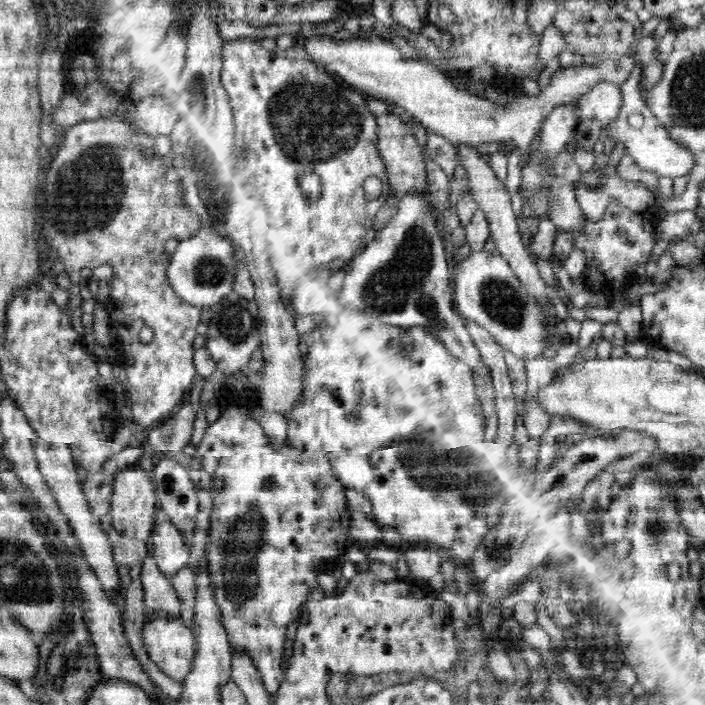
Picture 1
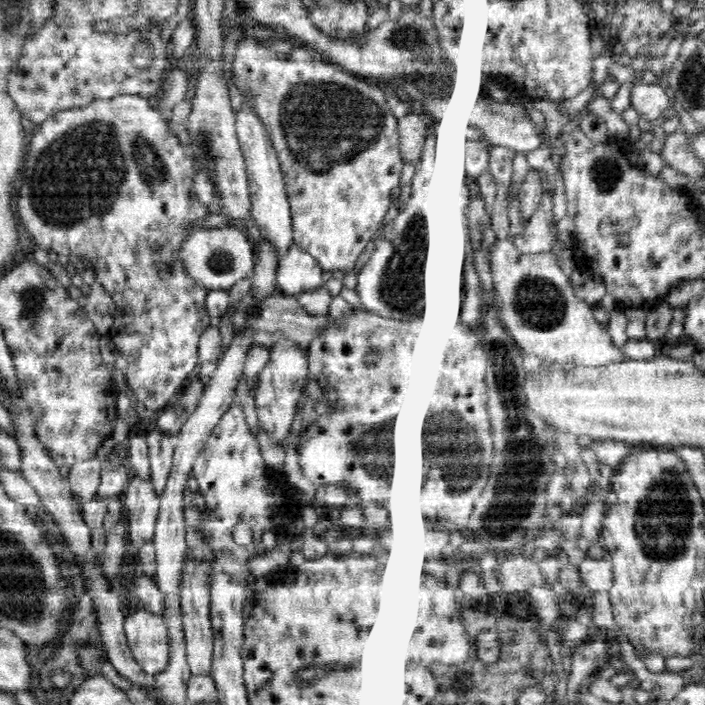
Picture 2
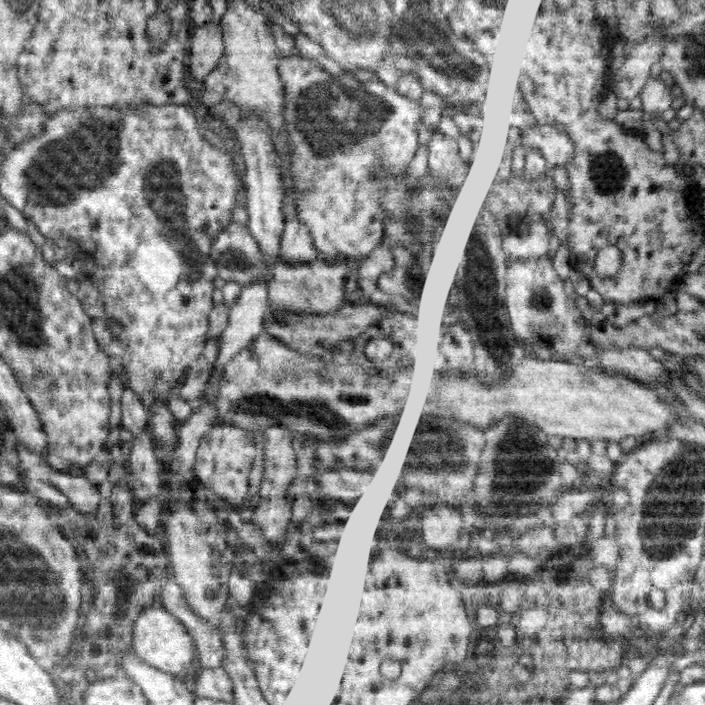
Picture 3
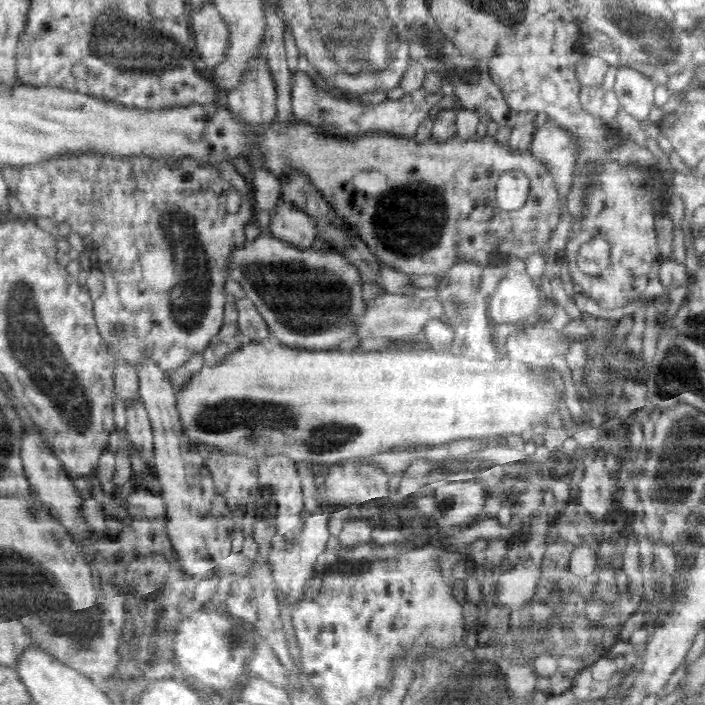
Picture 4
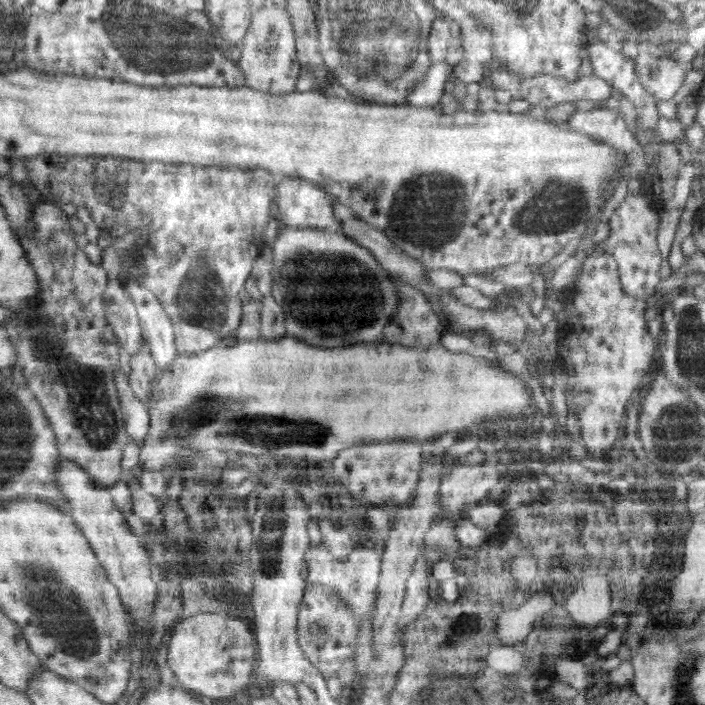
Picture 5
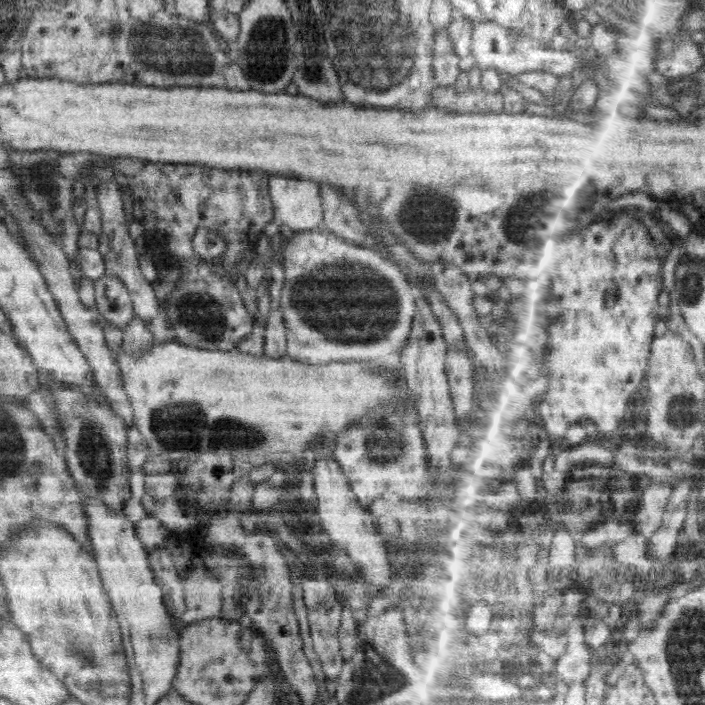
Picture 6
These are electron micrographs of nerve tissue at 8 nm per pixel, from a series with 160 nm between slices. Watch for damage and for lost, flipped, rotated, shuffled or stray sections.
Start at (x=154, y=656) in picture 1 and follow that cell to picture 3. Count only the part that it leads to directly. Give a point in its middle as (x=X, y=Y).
(x=159, y=639)

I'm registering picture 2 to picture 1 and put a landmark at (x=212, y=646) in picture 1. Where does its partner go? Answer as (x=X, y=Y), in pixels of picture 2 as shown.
(x=174, y=638)

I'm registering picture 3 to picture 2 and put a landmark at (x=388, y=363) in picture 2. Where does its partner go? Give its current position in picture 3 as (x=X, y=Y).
(x=392, y=361)

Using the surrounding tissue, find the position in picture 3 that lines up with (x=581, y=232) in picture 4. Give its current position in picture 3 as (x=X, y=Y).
(x=602, y=230)

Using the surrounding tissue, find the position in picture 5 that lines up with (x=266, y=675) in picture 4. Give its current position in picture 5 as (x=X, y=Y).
(x=252, y=679)

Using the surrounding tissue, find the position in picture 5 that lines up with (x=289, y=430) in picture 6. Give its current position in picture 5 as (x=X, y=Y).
(x=292, y=422)

